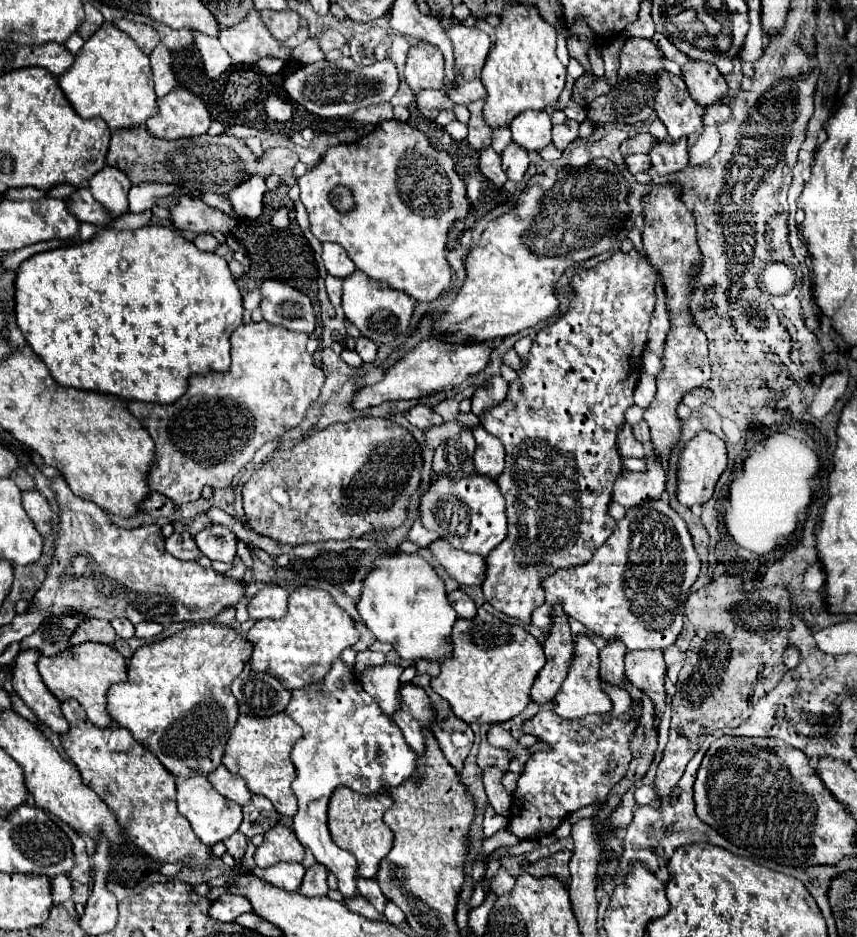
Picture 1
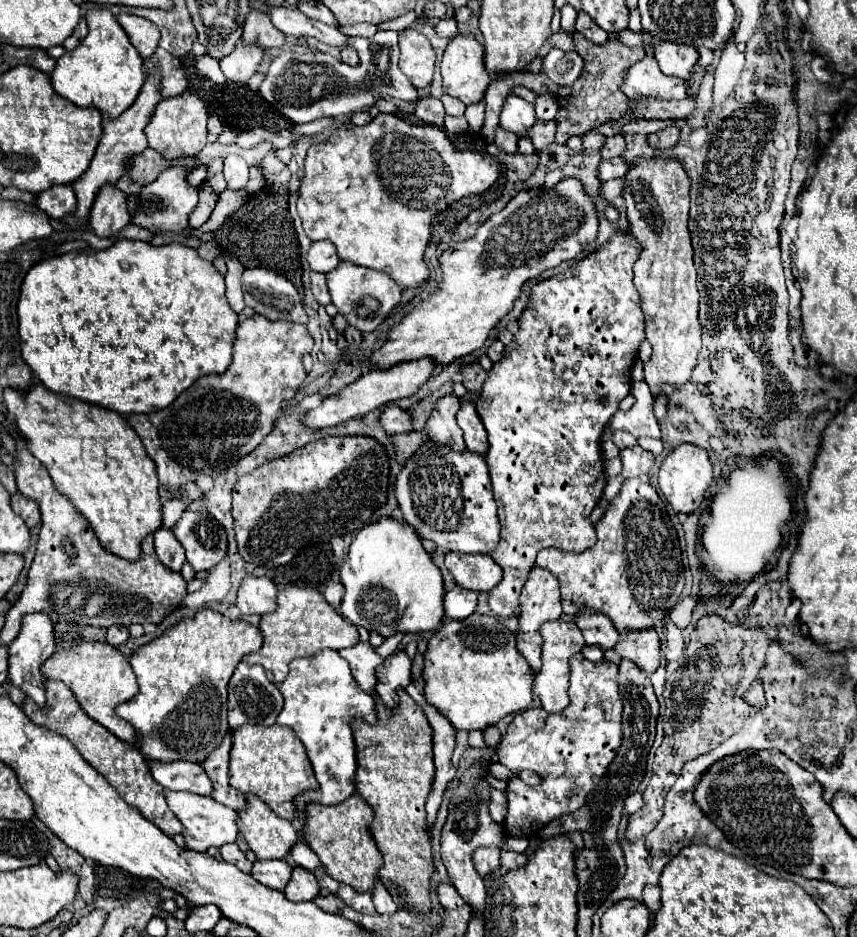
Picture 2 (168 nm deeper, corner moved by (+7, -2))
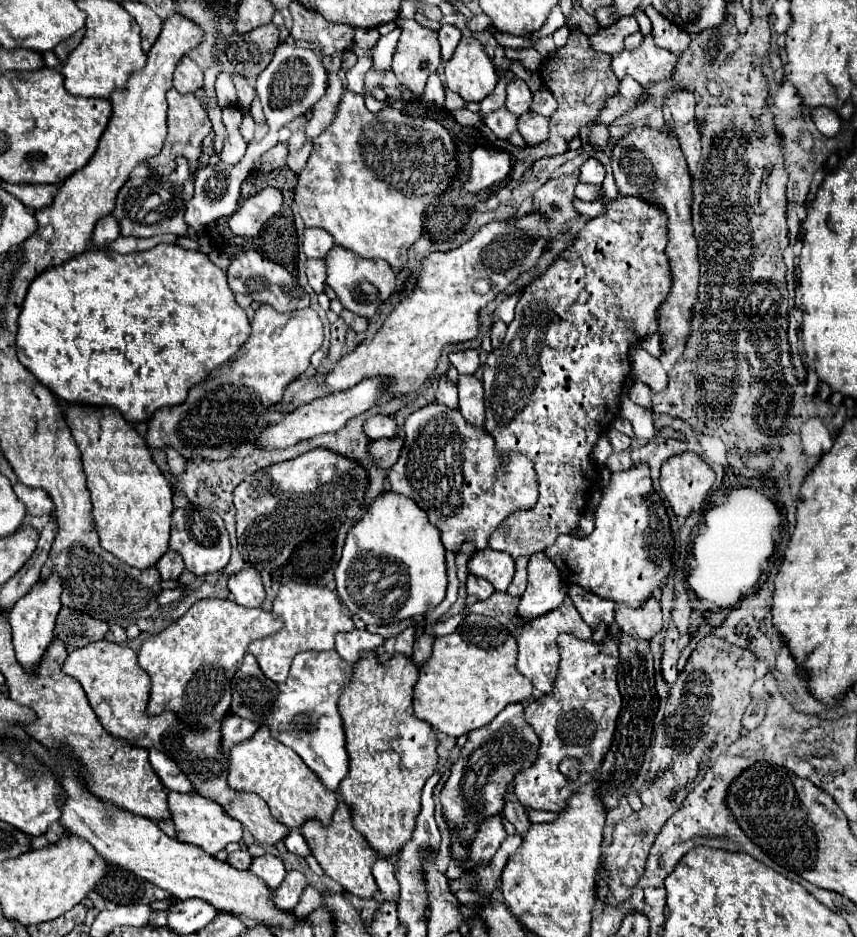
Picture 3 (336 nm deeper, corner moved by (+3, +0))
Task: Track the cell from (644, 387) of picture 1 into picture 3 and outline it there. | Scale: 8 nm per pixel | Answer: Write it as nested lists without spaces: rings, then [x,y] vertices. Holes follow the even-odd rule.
[[[622,395],[620,407],[622,407],[619,413],[620,416],[632,424],[635,435],[647,442],[652,442],[656,432],[652,419],[652,411],[632,403],[628,399],[628,395]]]

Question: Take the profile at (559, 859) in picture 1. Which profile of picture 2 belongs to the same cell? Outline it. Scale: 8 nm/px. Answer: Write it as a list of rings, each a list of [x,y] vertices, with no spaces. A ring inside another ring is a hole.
[[[502,845],[502,857],[500,857],[500,873],[508,873],[508,871],[514,871],[518,869],[520,865],[526,863],[526,855],[524,853],[516,853],[512,851],[510,847]]]

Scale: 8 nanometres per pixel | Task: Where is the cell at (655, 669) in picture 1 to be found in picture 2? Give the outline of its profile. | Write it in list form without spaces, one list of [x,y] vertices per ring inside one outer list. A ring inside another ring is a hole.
[[[642,629],[642,633],[628,633],[618,637],[616,651],[620,657],[634,661],[648,675],[652,675],[660,663],[660,639],[654,629]]]

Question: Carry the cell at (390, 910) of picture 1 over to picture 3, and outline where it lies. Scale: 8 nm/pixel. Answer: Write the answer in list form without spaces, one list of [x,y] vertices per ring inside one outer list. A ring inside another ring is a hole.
[[[378,857],[378,861],[372,867],[372,873],[374,873],[374,879],[376,879],[382,899],[396,903],[398,901],[398,881],[394,875],[394,865],[386,863],[386,859]]]

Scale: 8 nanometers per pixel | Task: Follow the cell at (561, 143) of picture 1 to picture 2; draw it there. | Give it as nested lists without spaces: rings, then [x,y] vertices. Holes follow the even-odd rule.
[[[536,121],[534,129],[530,129],[528,137],[534,145],[536,151],[544,151],[550,143],[554,143],[554,133],[556,133],[556,121]]]

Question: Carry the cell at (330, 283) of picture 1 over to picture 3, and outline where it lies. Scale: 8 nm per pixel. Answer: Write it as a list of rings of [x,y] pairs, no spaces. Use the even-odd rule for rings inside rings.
[[[308,259],[306,275],[308,275],[310,287],[316,293],[324,293],[326,291],[326,263],[322,259]]]

